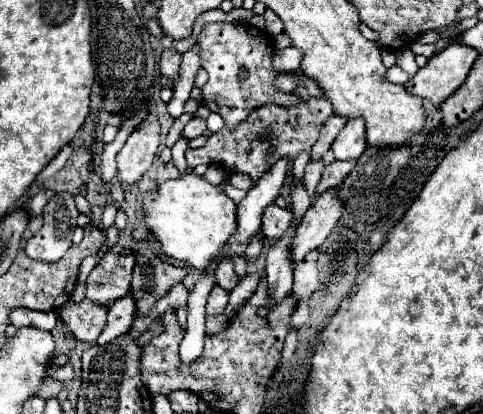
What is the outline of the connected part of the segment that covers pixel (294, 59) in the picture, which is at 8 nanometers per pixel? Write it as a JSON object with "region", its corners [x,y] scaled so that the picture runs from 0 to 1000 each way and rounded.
{"region":[[[594,111],[594,116],[582,116],[582,121],[569,121],[565,130],[565,164],[582,179],[582,174],[607,174],[607,169],[619,169],[619,150],[623,150],[623,126],[607,111]]]}

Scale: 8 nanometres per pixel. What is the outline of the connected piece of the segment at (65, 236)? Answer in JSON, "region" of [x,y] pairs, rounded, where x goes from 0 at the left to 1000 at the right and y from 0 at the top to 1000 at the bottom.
{"region":[[[147,464],[110,469],[89,507],[93,541],[85,560],[72,565],[52,594],[60,623],[118,633],[118,623],[126,623],[147,594],[147,570],[159,546],[159,517],[164,512]]]}

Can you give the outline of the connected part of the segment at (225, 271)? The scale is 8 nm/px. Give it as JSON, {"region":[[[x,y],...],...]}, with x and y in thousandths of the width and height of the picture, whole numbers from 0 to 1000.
{"region":[[[462,628],[445,652],[445,686],[474,705],[474,700],[482,700],[491,691],[491,681],[495,681],[495,667],[487,662],[482,638],[474,628]]]}

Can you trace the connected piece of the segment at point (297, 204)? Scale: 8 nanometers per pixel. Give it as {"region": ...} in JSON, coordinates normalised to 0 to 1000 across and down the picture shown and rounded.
{"region":[[[627,440],[607,459],[598,488],[602,488],[602,498],[607,498],[607,517],[611,517],[611,527],[607,527],[607,546],[615,546],[615,536],[619,536],[623,522],[627,522],[627,512],[644,498],[644,483],[640,483],[640,473],[636,473],[636,464],[631,464]]]}

